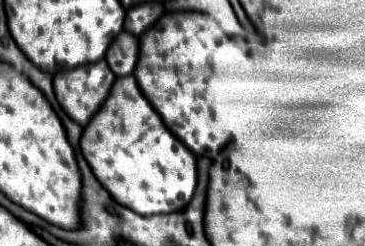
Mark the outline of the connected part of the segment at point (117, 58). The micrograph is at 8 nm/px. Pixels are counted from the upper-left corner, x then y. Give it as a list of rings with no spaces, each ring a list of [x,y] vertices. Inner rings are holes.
[[[122,30],[112,40],[112,46],[106,52],[106,62],[108,62],[110,70],[116,76],[132,74],[132,66],[136,66],[136,50],[138,50],[138,38],[134,34]]]

